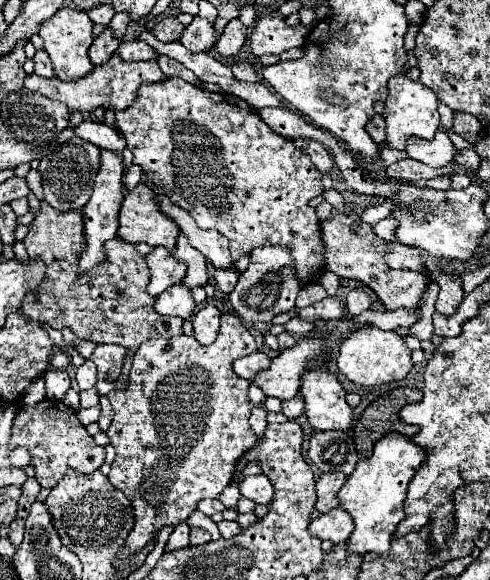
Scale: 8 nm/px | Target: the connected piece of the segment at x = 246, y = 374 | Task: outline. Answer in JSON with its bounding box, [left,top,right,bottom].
[233,352,271,382]

